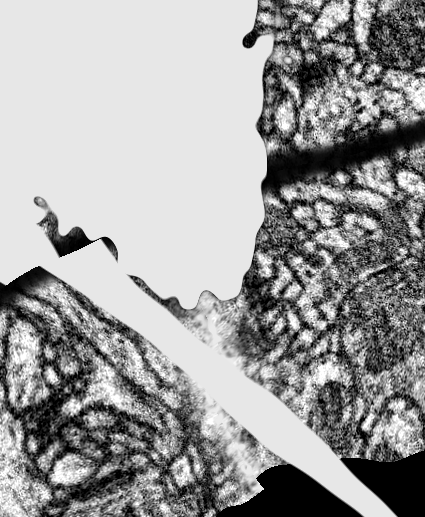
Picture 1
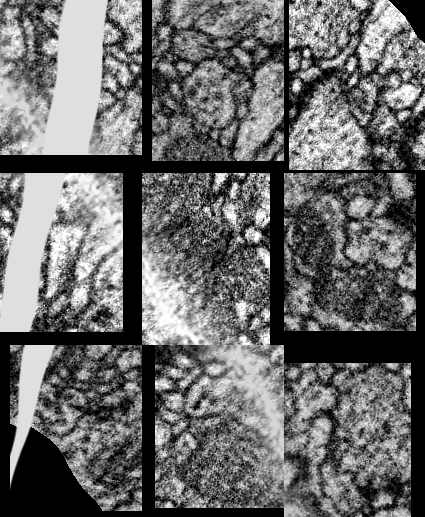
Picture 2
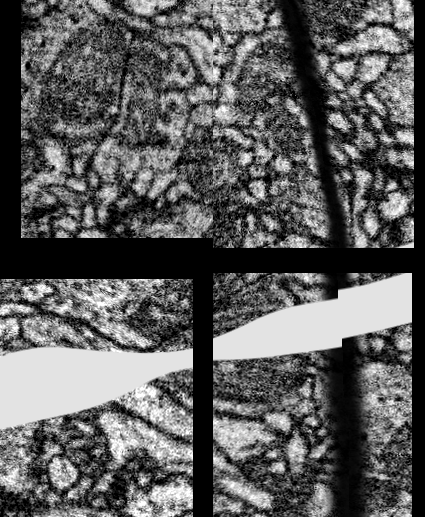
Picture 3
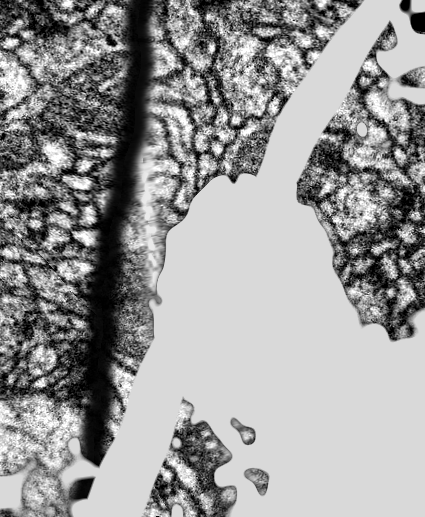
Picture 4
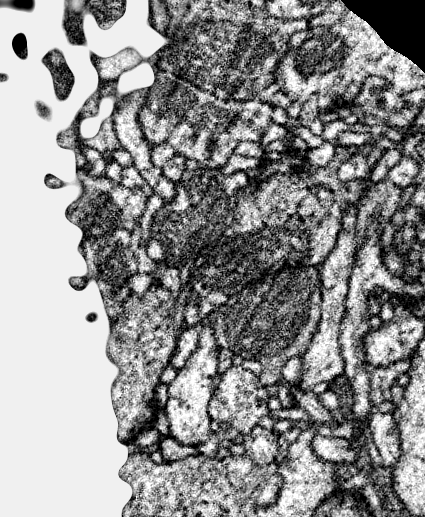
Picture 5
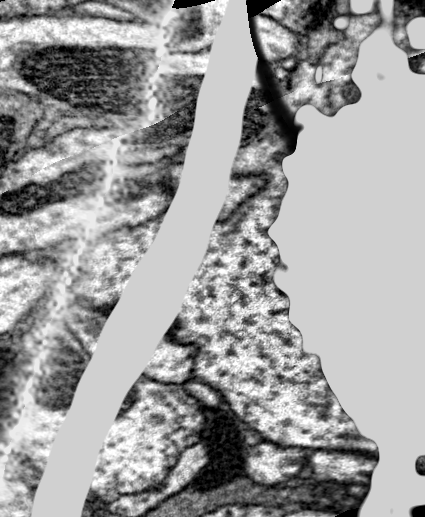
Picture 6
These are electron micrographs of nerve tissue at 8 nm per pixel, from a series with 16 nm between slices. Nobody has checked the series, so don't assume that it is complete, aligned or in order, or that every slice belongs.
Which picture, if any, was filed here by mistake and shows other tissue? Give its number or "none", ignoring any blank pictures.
6

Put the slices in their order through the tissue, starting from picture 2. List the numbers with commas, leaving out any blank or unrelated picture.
2, 1, 5, 3, 4

